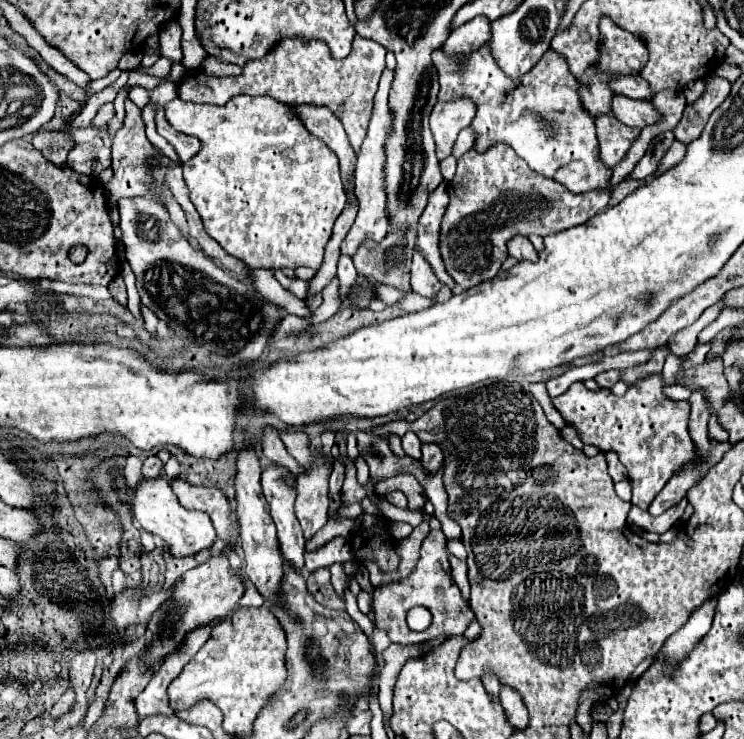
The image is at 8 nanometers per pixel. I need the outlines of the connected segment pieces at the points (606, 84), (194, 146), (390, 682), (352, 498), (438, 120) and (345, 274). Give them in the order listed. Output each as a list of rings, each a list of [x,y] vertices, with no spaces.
[[[602,16],[600,18],[600,50],[598,50],[598,58],[594,64],[590,64],[586,68],[586,80],[578,82],[578,92],[580,92],[580,102],[584,104],[584,110],[592,116],[598,118],[602,114],[610,114],[612,112],[612,98],[614,92],[610,88],[610,80],[614,76],[626,76],[626,74],[640,74],[642,68],[648,62],[648,50],[646,46],[630,32],[624,32],[622,28],[618,28],[610,18]]]
[[[156,106],[156,116],[154,116],[154,122],[156,122],[156,130],[160,136],[164,136],[178,152],[180,156],[180,162],[188,162],[192,156],[198,154],[200,150],[200,140],[198,138],[192,138],[188,134],[182,134],[182,132],[176,132],[168,120],[164,118],[164,108],[162,106]]]
[[[390,644],[384,650],[384,666],[380,668],[380,678],[378,678],[378,684],[380,684],[378,698],[380,698],[384,718],[392,716],[392,692],[394,692],[396,676],[402,670],[402,664],[408,662],[410,658],[416,658],[424,646],[426,644],[412,646],[412,648],[402,648],[400,644]]]
[[[350,459],[344,461],[346,465],[345,479],[342,485],[342,503],[351,504],[354,502],[359,502],[368,493],[364,493],[364,486],[360,486],[356,480],[356,468],[354,463]]]
[[[466,96],[452,102],[436,102],[430,114],[430,130],[436,140],[438,160],[444,160],[452,154],[458,132],[470,126],[474,116],[476,116],[476,104]]]
[[[340,256],[338,260],[338,280],[340,280],[340,294],[342,294],[342,300],[346,298],[346,294],[350,292],[352,284],[356,282],[356,268],[352,264],[352,258],[350,256]]]

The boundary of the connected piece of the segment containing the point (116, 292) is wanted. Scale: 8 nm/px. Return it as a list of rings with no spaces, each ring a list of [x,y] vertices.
[[[116,276],[116,280],[108,286],[108,290],[110,290],[110,294],[122,304],[122,306],[126,306],[126,300],[128,300],[128,296],[126,296],[126,286],[124,286],[124,280],[122,280],[122,276]]]

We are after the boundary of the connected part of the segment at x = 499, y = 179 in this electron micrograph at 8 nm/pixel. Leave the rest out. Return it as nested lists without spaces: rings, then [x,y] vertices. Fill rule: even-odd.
[[[502,142],[490,146],[486,152],[476,152],[472,148],[458,160],[456,176],[448,188],[450,206],[444,214],[442,234],[440,234],[440,252],[446,264],[446,272],[462,288],[472,288],[474,284],[492,280],[498,274],[502,262],[508,258],[508,248],[506,248],[508,240],[512,240],[516,234],[524,232],[524,236],[530,234],[548,236],[560,230],[580,226],[608,206],[610,194],[612,188],[608,188],[608,192],[572,194],[562,184],[556,184],[556,180],[532,172],[532,168],[520,156],[516,156],[516,152],[508,144]]]

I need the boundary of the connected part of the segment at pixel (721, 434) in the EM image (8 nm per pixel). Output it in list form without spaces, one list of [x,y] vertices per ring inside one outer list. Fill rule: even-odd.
[[[710,418],[710,424],[708,424],[708,438],[716,440],[716,442],[726,442],[724,428],[720,428],[720,424],[716,424],[716,420],[712,420],[712,418]]]

